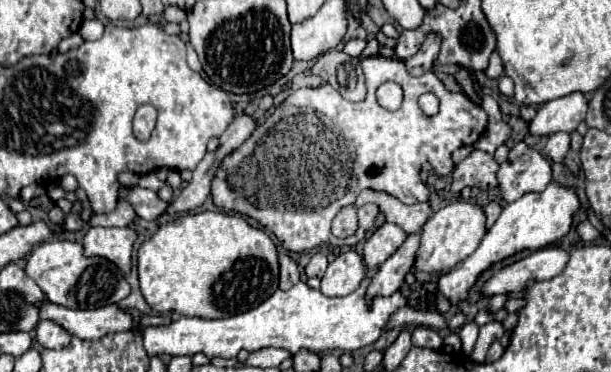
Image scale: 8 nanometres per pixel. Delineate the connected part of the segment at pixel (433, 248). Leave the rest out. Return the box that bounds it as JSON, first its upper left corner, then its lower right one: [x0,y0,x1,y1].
[415,202,485,272]

